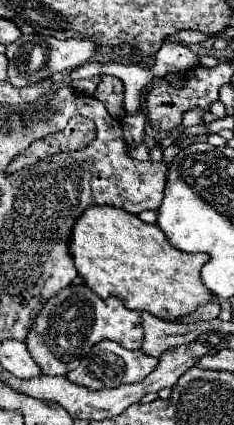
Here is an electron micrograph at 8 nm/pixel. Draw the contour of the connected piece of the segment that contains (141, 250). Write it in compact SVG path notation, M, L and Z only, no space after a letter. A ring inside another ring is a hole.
M88 206L82 216L76 218L72 236L70 236L70 256L74 258L78 276L84 278L84 284L94 290L100 298L116 296L120 298L130 310L148 310L162 320L176 320L194 312L200 304L212 298L212 292L200 280L200 268L208 260L206 254L190 254L176 250L162 230L156 224L142 222L138 216L114 208L114 206Z

